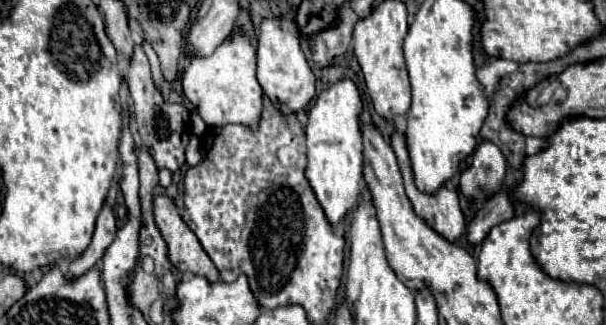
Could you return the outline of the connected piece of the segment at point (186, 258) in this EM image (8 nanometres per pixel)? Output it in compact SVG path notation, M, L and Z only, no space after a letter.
M167 195L155 197L155 223L169 247L169 261L179 271L191 271L195 275L207 277L209 281L219 279L217 267Z

